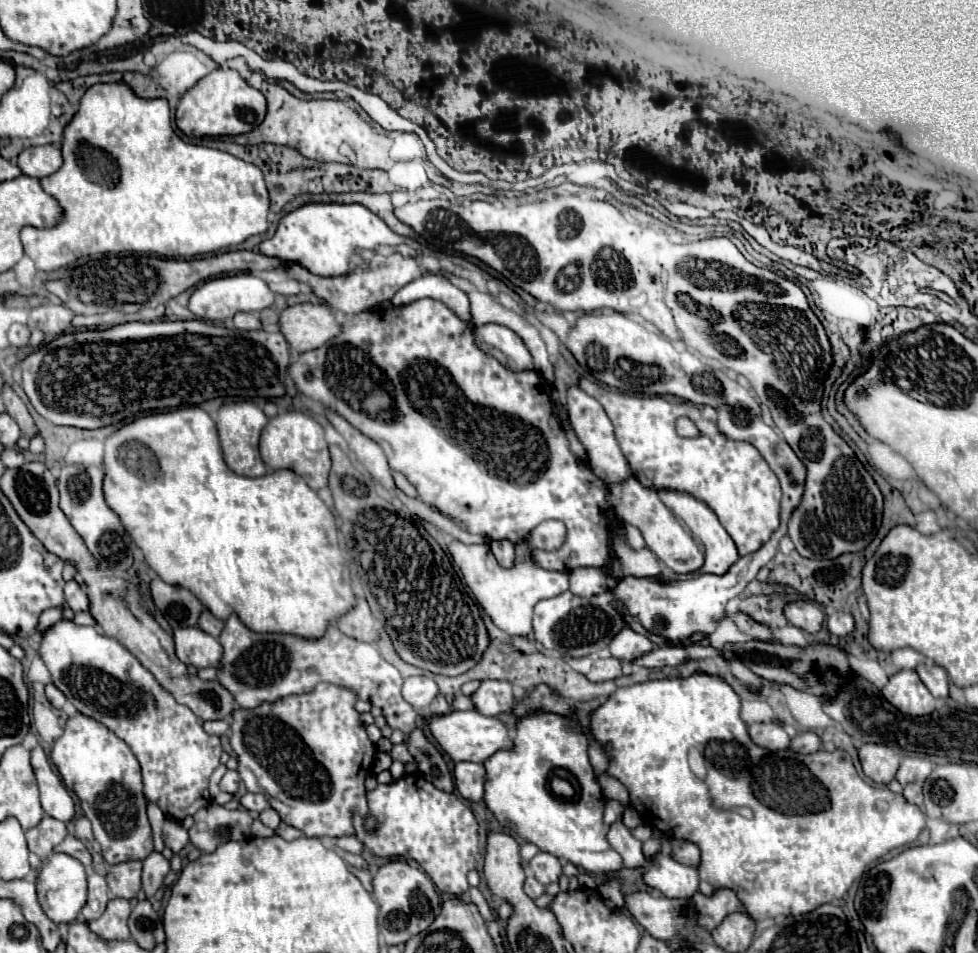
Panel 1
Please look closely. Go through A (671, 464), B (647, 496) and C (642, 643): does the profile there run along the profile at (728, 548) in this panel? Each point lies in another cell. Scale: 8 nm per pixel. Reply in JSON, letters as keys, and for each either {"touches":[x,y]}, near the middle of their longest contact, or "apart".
{"A":{"touches":[710,509]},"B":{"touches":[663,501]},"C":"apart"}

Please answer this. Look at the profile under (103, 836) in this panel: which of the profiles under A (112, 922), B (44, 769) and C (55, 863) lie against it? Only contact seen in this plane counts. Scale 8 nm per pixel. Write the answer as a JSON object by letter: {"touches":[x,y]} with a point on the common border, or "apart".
{"A":"apart","B":{"touches":[62,781]},"C":"apart"}

